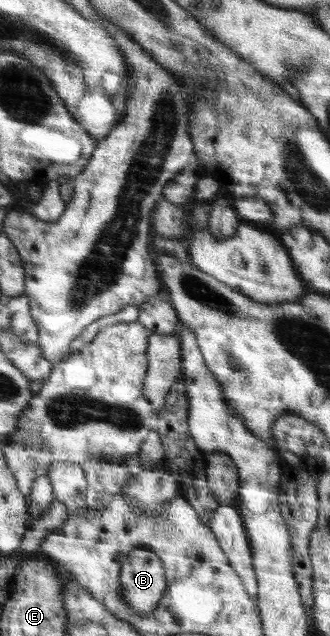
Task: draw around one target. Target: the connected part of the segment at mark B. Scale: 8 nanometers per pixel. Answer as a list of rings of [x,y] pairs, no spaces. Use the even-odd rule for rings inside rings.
[[[133,550],[121,567],[121,588],[125,602],[141,616],[155,610],[168,587],[164,564],[153,550]]]

